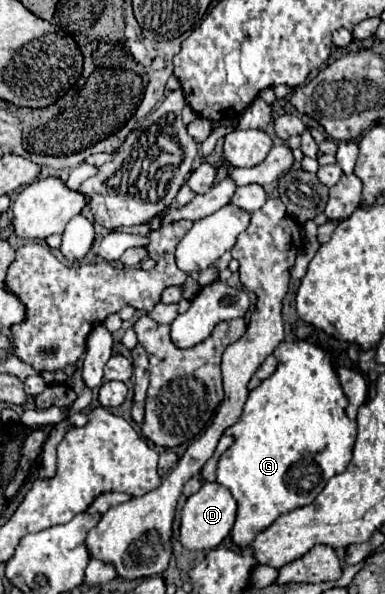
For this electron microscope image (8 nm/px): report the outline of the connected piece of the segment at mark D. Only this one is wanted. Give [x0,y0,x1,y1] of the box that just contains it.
[180,483,236,551]

